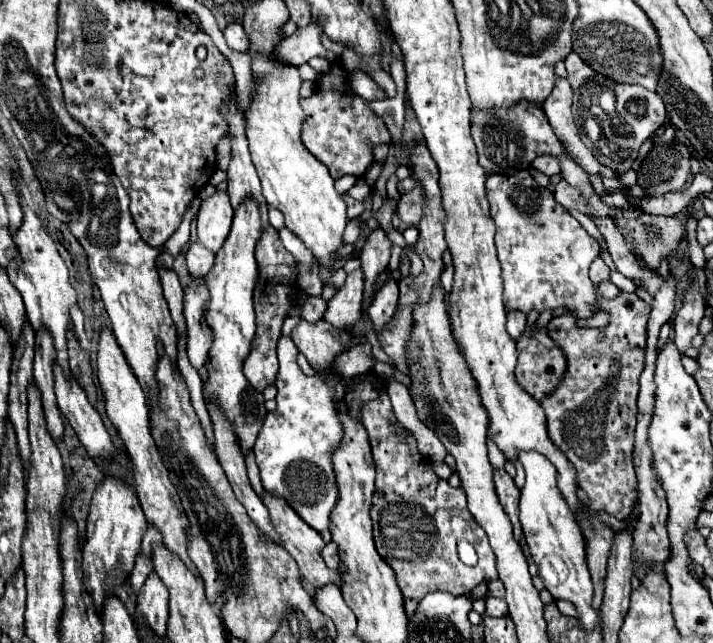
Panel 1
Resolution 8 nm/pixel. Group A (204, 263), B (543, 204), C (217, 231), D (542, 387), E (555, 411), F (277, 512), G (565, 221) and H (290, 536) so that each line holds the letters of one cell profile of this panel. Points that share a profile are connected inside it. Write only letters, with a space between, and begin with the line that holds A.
A
B G
C
D
E
F H

